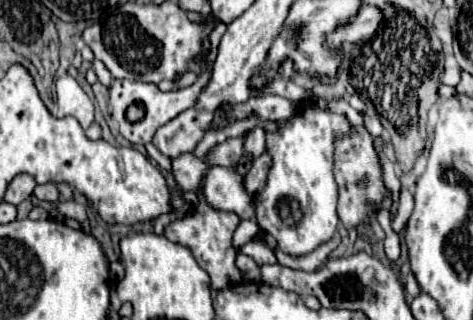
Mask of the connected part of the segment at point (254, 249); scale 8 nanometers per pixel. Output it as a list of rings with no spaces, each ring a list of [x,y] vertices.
[[[258,233],[252,241],[248,241],[246,245],[240,248],[240,252],[248,257],[252,257],[258,265],[266,265],[266,263],[276,263],[274,253],[270,251],[270,247],[264,241],[264,233]]]

